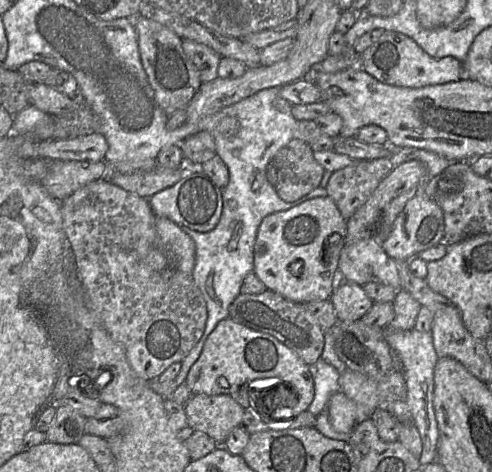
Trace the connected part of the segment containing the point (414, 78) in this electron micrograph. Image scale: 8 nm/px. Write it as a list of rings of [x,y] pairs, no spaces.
[[[385,31],[369,46],[360,57],[359,67],[379,82],[409,88],[445,84],[464,77],[463,65],[459,60],[450,56],[441,59],[432,58],[412,38],[395,31]]]

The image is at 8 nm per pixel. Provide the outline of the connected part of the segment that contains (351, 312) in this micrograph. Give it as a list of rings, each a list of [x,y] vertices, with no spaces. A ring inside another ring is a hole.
[[[352,282],[339,283],[330,299],[338,321],[356,321],[361,319],[374,305],[363,287]]]

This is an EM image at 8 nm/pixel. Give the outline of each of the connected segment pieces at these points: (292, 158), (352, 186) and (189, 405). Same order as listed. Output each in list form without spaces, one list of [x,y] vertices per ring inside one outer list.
[[[293,138],[271,159],[276,168],[278,196],[285,202],[294,202],[318,188],[325,169],[315,160],[311,146]]]
[[[390,158],[354,162],[353,165],[332,173],[325,188],[327,197],[333,200],[342,217],[347,220],[370,198],[380,182],[394,167]]]
[[[194,394],[184,405],[187,425],[207,434],[218,446],[240,425],[245,409],[230,395]]]

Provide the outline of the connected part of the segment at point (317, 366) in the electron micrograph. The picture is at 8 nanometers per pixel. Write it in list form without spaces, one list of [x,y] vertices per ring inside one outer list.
[[[319,358],[309,365],[314,382],[314,398],[308,407],[308,411],[314,416],[326,411],[330,397],[340,391],[338,370]]]

